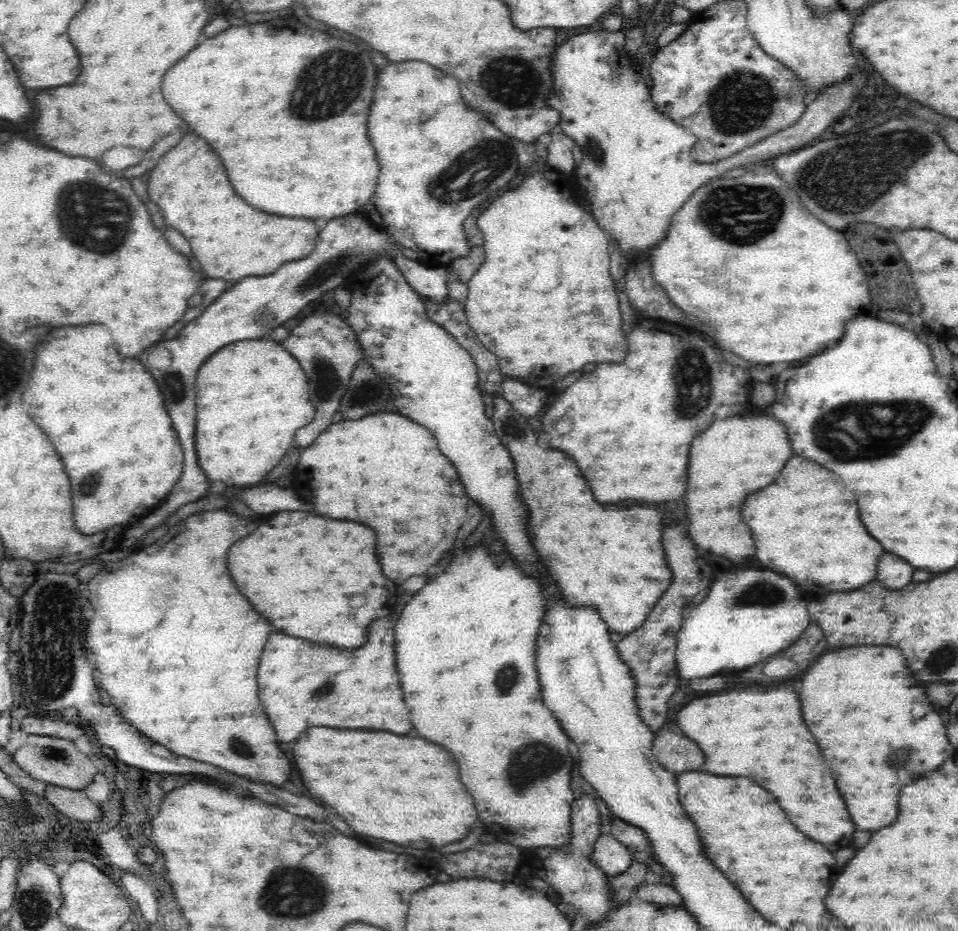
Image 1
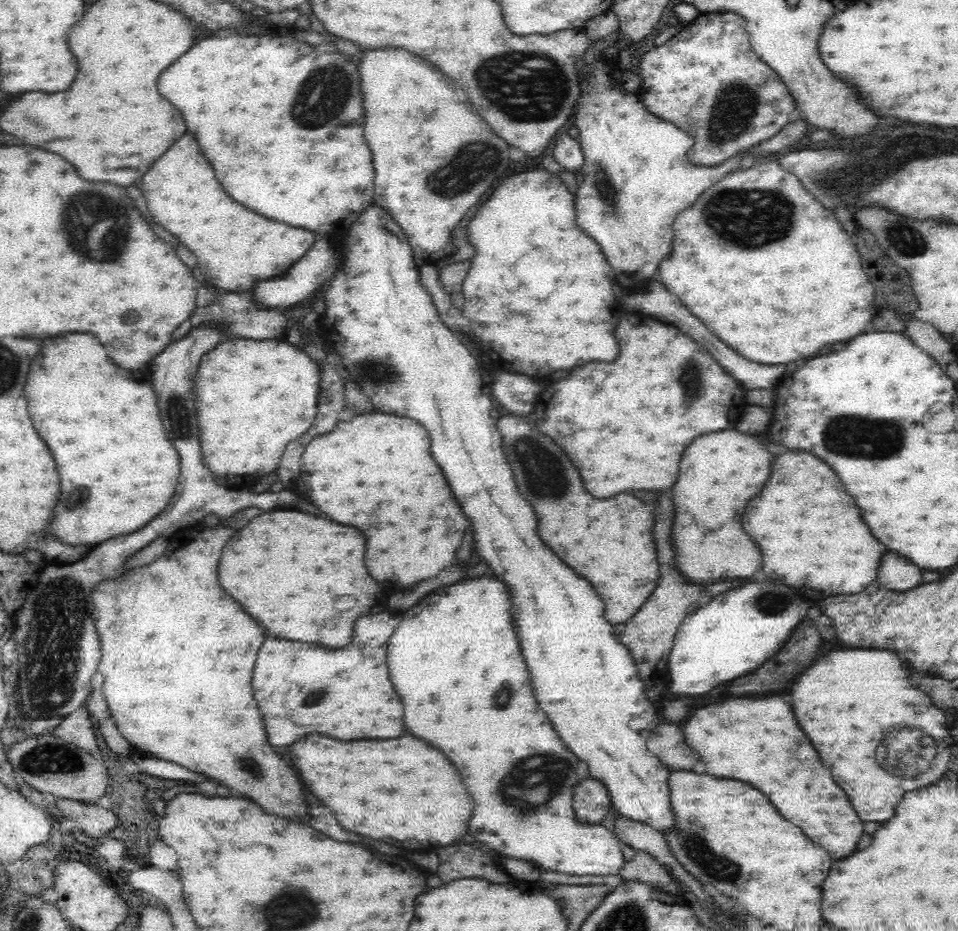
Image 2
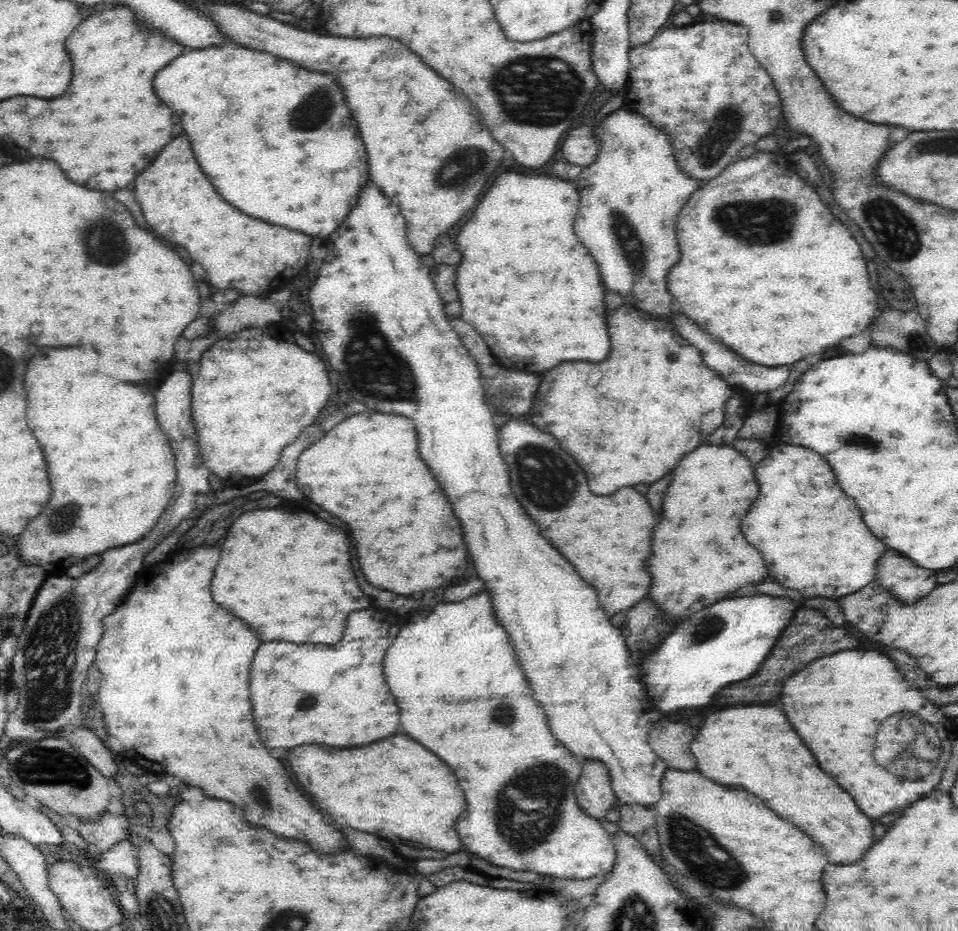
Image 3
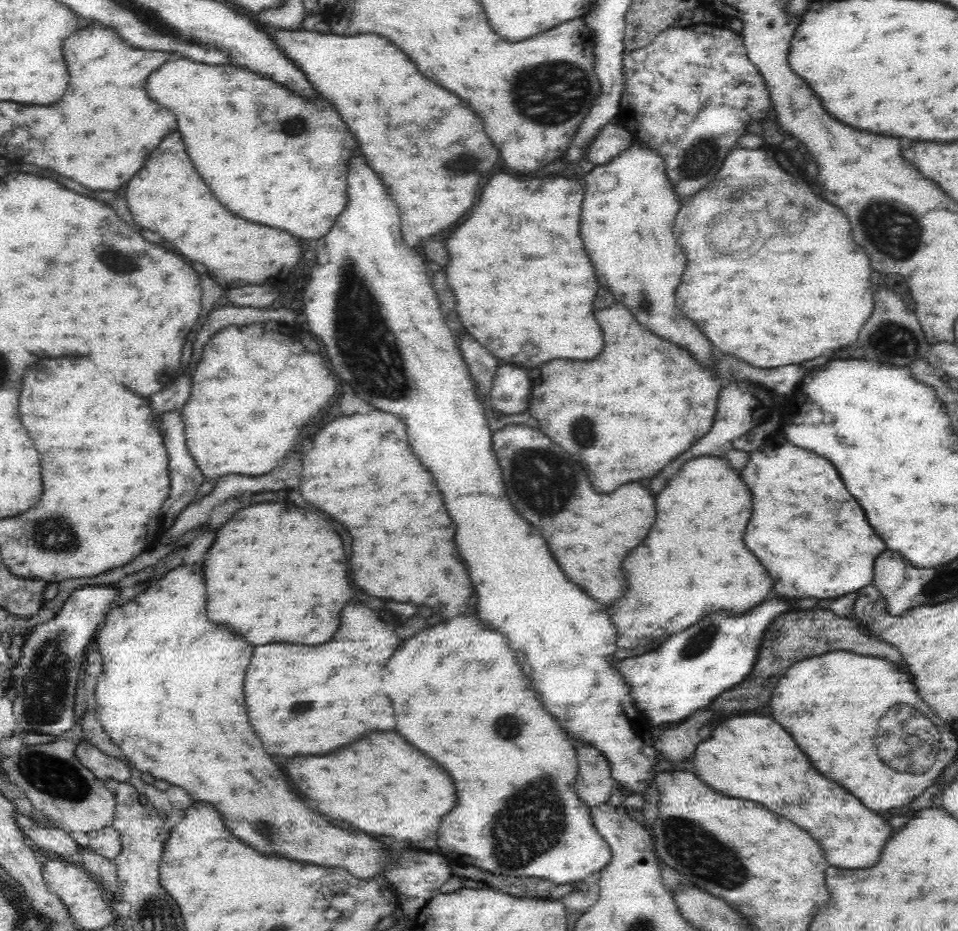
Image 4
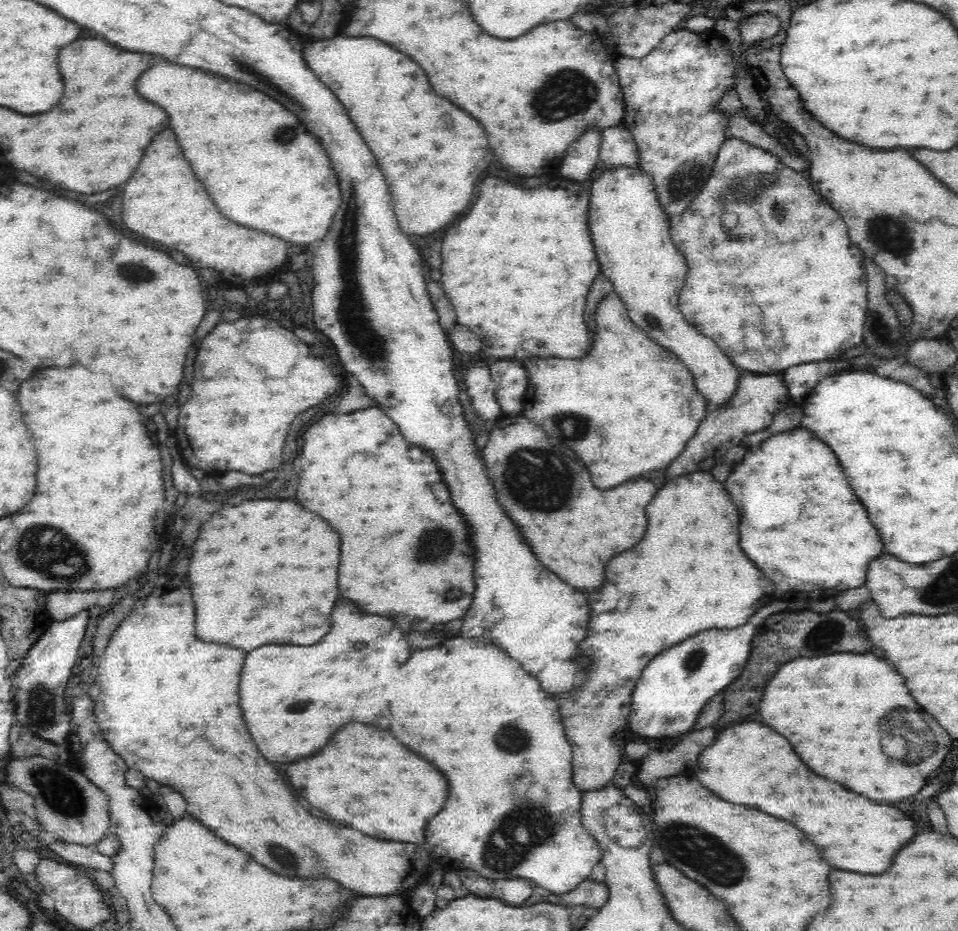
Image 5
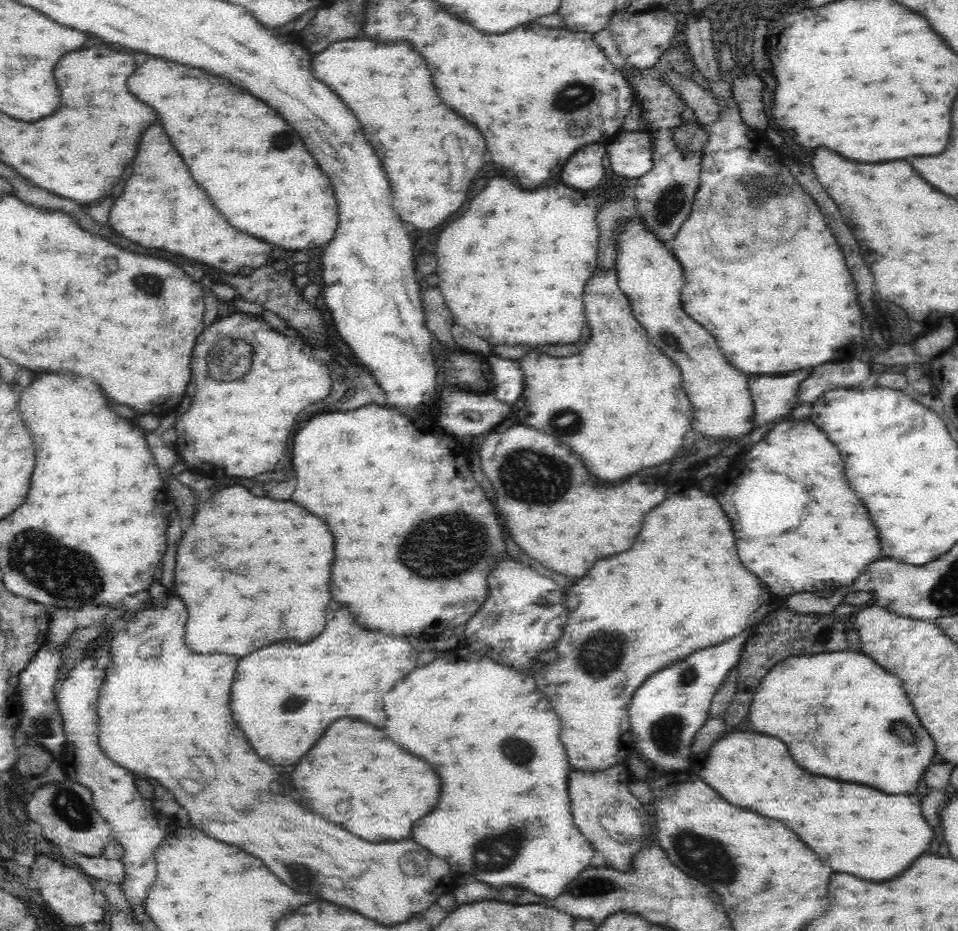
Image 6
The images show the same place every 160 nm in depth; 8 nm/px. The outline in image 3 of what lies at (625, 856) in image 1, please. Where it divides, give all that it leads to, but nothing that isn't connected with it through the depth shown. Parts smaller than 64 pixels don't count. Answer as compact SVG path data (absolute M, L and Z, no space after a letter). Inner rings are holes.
M480 592L472 598L466 598L462 602L444 602L444 604L436 604L434 612L428 616L424 616L422 620L416 622L408 622L396 636L394 644L390 644L386 658L384 658L384 674L386 674L386 682L390 686L390 692L396 696L396 704L400 708L400 724L402 730L418 740L424 748L432 750L442 762L446 762L454 774L458 776L460 786L464 788L466 794L466 810L460 814L456 830L462 838L462 844L468 852L476 854L474 858L478 860L486 860L492 862L494 866L504 866L504 868L512 868L512 870L532 870L538 874L548 874L554 878L578 879L584 880L595 876L607 875L614 868L617 859L616 848L614 848L613 837L602 827L601 821L594 817L586 815L581 807L577 804L574 794L574 784L578 782L581 775L582 761L577 756L572 756L562 744L558 744L558 740L554 738L546 718L546 713L536 700L532 700L533 692L528 688L529 683L524 672L520 670L517 656L515 655L509 634L500 626L500 623L494 618L492 608L490 608L490 596L488 592ZM548 766L554 768L554 772L528 772L538 770Z

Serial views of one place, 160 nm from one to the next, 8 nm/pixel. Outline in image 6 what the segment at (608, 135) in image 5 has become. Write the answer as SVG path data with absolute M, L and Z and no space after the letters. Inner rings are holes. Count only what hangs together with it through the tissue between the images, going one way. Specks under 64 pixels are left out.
M622 129L605 144L614 174L640 178L653 167L653 143L648 132Z

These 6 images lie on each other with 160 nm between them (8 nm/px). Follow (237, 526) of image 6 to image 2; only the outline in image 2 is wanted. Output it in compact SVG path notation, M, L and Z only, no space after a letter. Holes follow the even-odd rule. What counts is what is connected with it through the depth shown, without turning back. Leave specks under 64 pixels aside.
M276 510L254 518L246 528L236 532L222 552L218 576L222 588L266 630L266 636L298 642L320 642L328 648L344 648L354 638L356 620L370 614L374 608L364 602L380 602L380 594L384 596L384 590L366 572L364 550L366 540L362 532L352 526L342 526L338 522L296 510ZM342 596L352 596L356 602L348 602L348 606L358 604L358 608L338 612L336 602L340 602Z

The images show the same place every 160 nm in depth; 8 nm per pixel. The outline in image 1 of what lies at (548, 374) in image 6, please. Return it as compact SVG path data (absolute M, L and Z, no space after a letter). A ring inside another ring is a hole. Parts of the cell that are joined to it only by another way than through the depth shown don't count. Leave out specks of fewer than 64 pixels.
M642 318L642 320L638 320L638 324L634 324L634 328L630 328L630 332L626 332L626 344L628 344L628 354L626 354L626 360L622 360L622 364L600 364L594 372L584 374L580 380L576 380L572 386L568 386L562 392L562 396L554 398L550 402L550 406L546 408L546 413L542 414L542 428L544 432L550 434L552 448L566 452L572 460L578 462L584 478L588 480L590 488L594 490L594 498L600 504L622 502L622 500L630 500L630 498L646 500L646 502L670 502L670 500L676 500L678 496L686 494L686 464L688 464L688 452L690 452L692 440L700 432L704 432L714 420L734 416L749 406L752 382L742 368L736 368L736 366L730 366L728 362L724 362L724 358L698 332L682 330L682 326L674 326L674 324L668 326L660 319L652 321L650 318Z

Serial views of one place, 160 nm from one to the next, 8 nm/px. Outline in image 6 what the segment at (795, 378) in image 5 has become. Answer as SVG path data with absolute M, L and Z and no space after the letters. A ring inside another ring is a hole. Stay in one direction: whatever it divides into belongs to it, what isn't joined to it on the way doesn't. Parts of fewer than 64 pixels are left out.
M848 360L842 364L820 364L812 368L812 374L802 380L798 386L798 400L800 403L812 403L822 392L832 390L836 386L842 388L854 388L862 384L870 376L870 367L868 363L860 360Z

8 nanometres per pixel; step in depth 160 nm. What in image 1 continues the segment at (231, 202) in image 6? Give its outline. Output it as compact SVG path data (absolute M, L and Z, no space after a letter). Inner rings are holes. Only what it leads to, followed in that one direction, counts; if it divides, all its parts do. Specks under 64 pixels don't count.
M280 16L272 17L266 22L241 23L232 26L214 38L208 38L200 46L196 46L188 56L184 56L174 68L170 68L162 80L162 94L166 96L166 102L186 120L186 124L206 142L212 146L212 150L224 160L226 172L230 176L230 182L234 190L244 198L250 206L276 214L276 216L298 216L298 218L326 218L331 219L363 212L364 204L370 200L376 184L378 184L378 162L376 152L370 144L366 122L370 112L370 100L374 98L374 80L378 70L374 68L370 54L362 52L354 42L348 42L338 36L328 36L324 32L312 30L308 26L300 26L296 22L294 26L280 26Z

